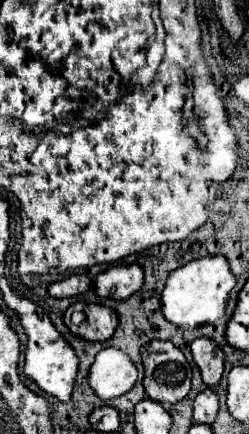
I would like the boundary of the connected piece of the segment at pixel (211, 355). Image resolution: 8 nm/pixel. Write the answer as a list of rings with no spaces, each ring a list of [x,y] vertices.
[[[196,338],[192,342],[194,362],[202,370],[202,380],[208,386],[216,386],[224,372],[224,352],[212,338]]]

